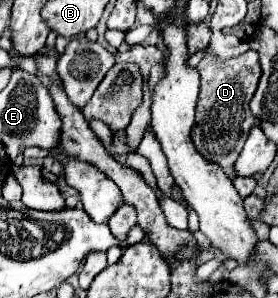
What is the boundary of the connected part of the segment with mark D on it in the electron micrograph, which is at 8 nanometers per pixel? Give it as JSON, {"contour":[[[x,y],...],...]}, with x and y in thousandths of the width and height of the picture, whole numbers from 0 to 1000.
{"contour":[[[892,168],[827,201],[734,188],[712,215],[712,248],[719,248],[719,322],[705,356],[705,416],[691,430],[691,477],[741,537],[784,550],[799,570],[835,570],[827,591],[842,604],[849,597],[842,544],[871,510],[899,430],[935,416],[935,403],[892,362],[928,295],[928,268],[942,255],[928,174]]]}

